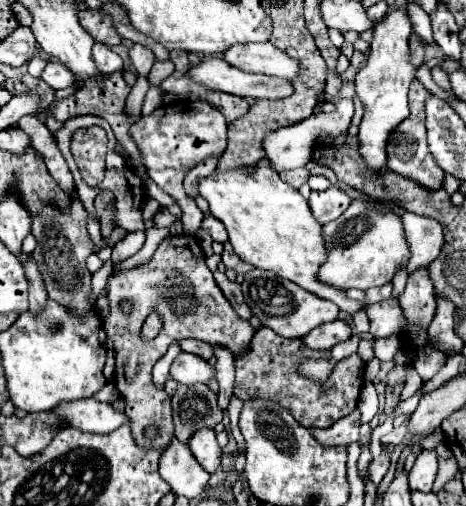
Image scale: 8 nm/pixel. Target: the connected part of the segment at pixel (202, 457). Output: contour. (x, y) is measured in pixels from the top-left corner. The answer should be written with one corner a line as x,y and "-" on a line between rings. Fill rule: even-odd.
201,428
197,430
189,442
187,442
189,450
193,452
193,456
197,458
197,462
211,474
215,472
215,468
219,466
221,460
221,448
215,440
215,432
213,428

